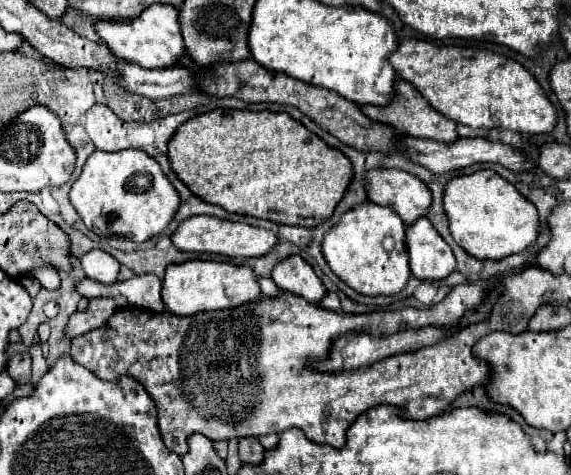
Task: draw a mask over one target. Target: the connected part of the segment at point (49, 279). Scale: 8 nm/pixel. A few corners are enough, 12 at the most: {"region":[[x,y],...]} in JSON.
{"region":[[52,267],[28,273],[44,289],[58,289],[60,275]]}

